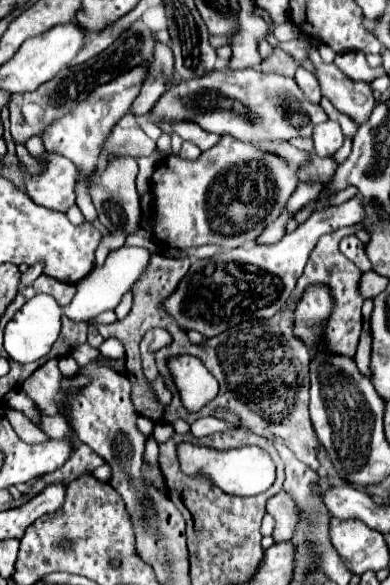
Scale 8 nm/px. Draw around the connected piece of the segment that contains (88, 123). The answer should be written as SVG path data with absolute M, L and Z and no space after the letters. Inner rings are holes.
M148 64L144 66L138 66L126 74L122 74L120 78L108 82L108 84L102 84L98 86L96 90L92 90L88 94L88 98L84 102L80 102L72 114L66 114L66 116L60 116L56 118L56 122L52 122L42 134L42 144L48 152L58 152L66 158L72 158L72 162L80 168L80 174L84 178L88 178L96 164L98 164L98 154L110 134L110 130L114 128L114 124L130 110L130 104L134 102L134 98L138 96L140 92L140 86L146 78L146 68Z

